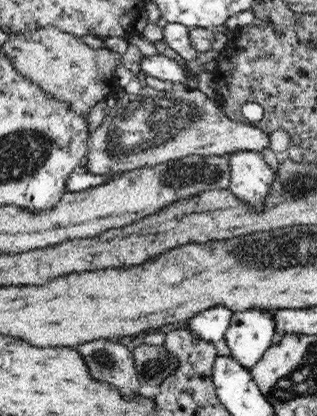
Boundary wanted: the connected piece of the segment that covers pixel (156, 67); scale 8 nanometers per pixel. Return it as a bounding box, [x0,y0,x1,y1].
[140,55,193,85]

